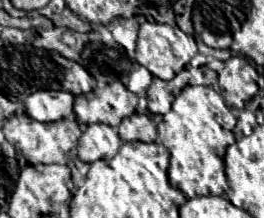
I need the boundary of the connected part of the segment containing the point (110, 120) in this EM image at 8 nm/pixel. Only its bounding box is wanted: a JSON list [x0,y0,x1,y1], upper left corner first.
[66,81,138,127]

